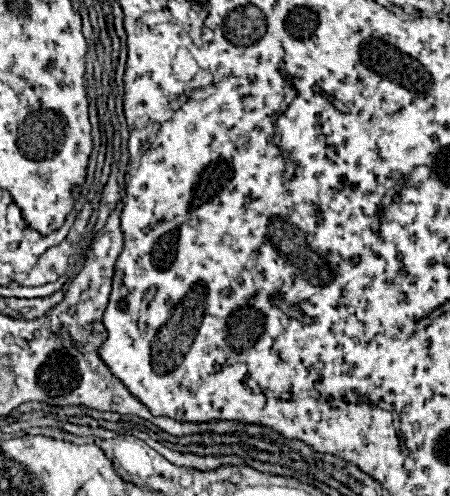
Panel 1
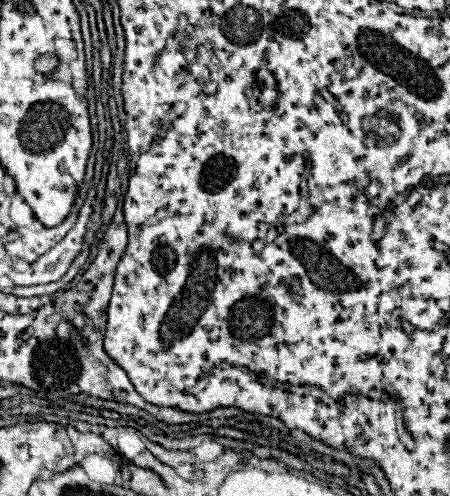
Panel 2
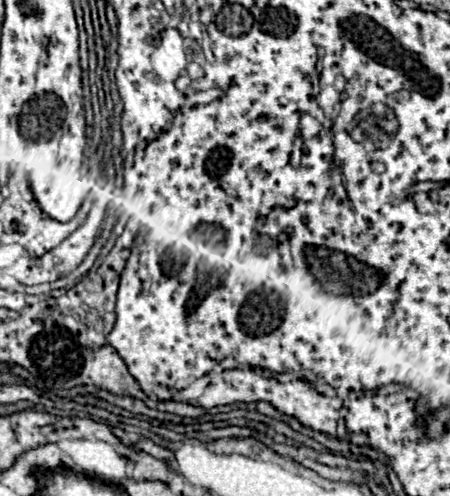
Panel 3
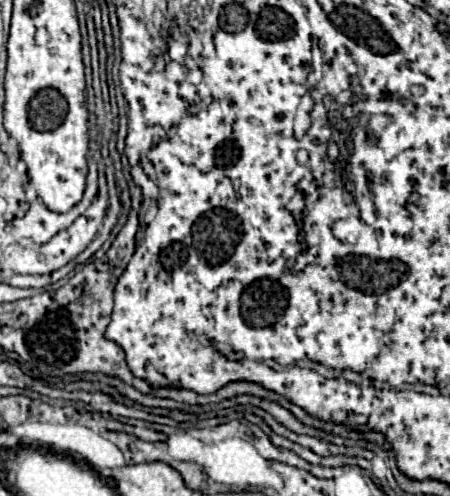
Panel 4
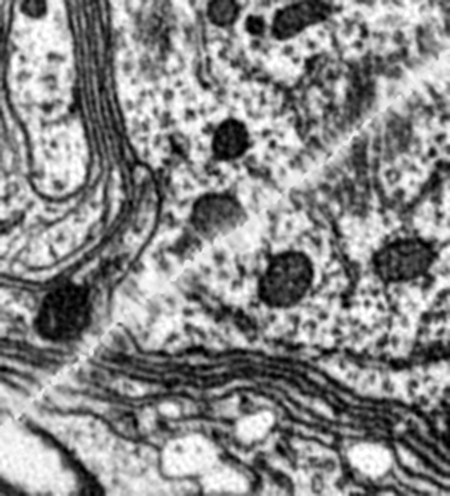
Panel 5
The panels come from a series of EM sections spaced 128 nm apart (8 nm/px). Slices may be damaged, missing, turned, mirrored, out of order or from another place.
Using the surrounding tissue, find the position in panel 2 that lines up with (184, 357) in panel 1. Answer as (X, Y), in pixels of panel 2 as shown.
(184, 357)

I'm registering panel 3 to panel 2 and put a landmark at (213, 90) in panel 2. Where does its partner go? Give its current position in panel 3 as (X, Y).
(209, 88)

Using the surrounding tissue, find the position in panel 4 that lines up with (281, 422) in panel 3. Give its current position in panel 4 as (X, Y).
(277, 420)

